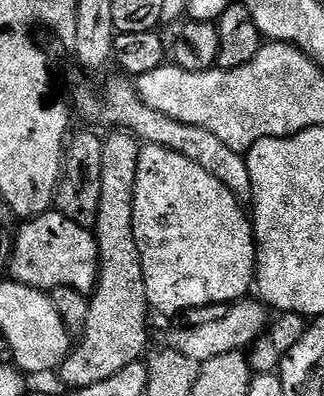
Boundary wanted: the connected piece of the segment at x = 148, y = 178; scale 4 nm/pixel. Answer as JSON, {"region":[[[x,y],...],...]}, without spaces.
{"region":[[[148,146],[140,149],[137,162],[133,170],[133,237],[137,243],[137,255],[141,258],[141,273],[145,283],[145,297],[150,309],[157,312],[177,312],[184,314],[192,308],[202,308],[208,304],[230,305],[250,295],[255,284],[255,241],[251,220],[248,215],[241,213],[242,201],[234,196],[233,192],[223,182],[214,180],[211,174],[207,174],[195,162],[182,160],[161,148]]]}

